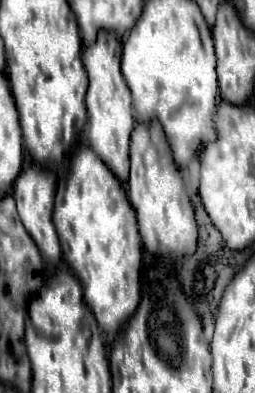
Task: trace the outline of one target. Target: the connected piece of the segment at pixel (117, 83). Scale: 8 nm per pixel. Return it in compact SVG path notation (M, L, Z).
M99 30L97 40L83 48L83 64L89 76L87 90L87 140L95 154L115 172L115 176L125 182L127 180L127 152L129 152L129 136L133 132L133 106L131 106L131 90L121 74L121 54L123 44L115 32Z

